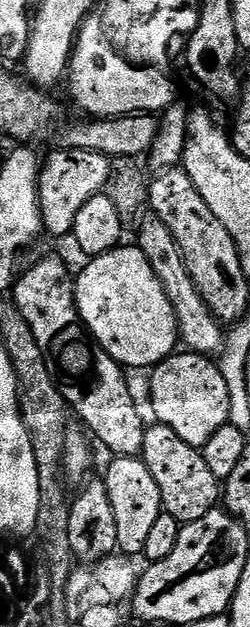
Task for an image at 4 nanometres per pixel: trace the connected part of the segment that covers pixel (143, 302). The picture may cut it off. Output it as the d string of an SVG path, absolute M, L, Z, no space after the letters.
M139 247L124 248L111 249L87 262L88 266L75 278L76 306L92 340L97 341L121 367L148 371L177 352L180 329L176 326L174 307L170 307L170 299L166 299L166 291L162 291L162 283L158 275L154 275L154 267L150 267L144 252Z

